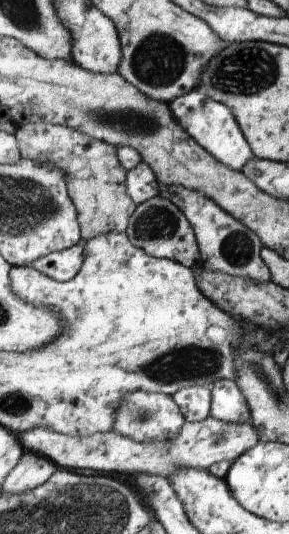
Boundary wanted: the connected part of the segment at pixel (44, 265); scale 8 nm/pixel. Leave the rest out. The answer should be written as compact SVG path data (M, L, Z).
M79 241L70 249L55 251L34 262L34 268L60 283L71 280L82 267L85 242Z

